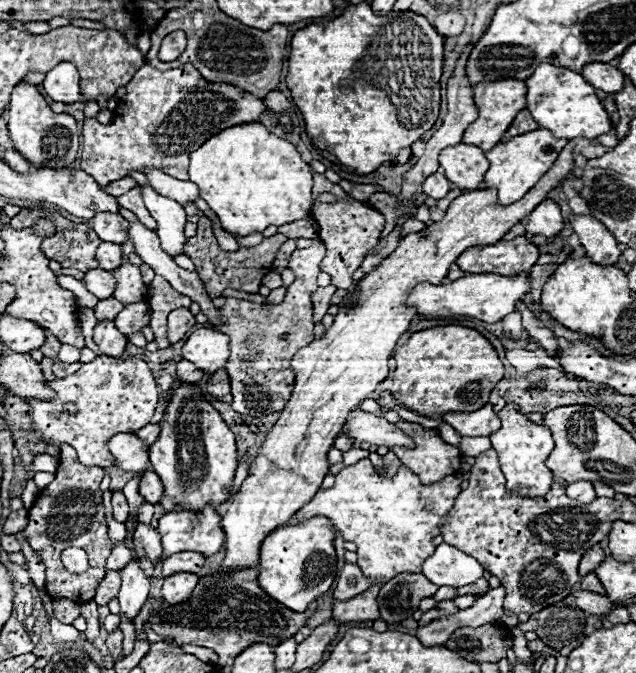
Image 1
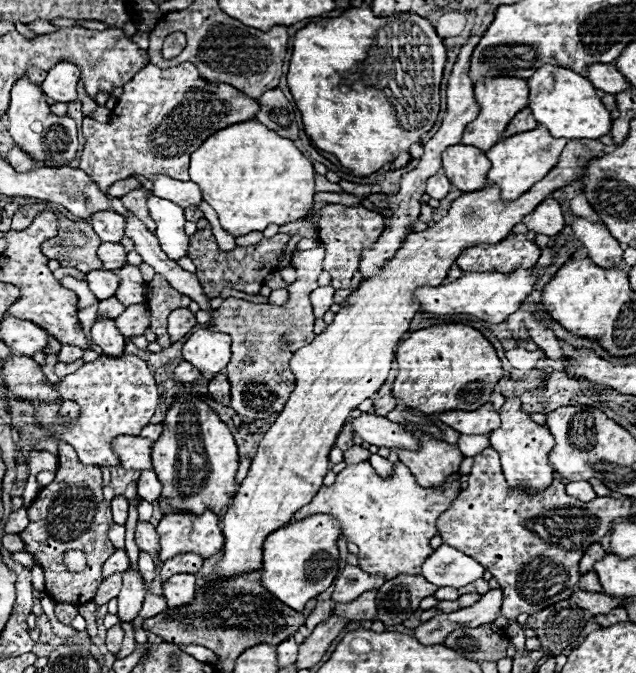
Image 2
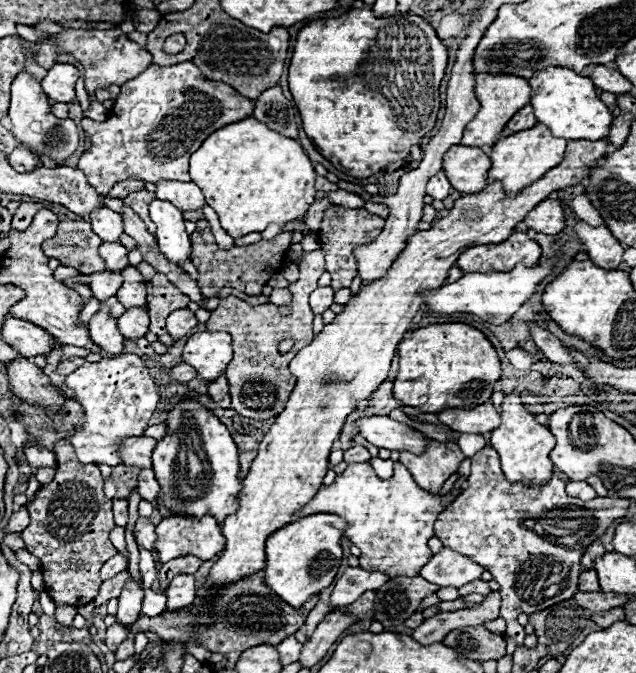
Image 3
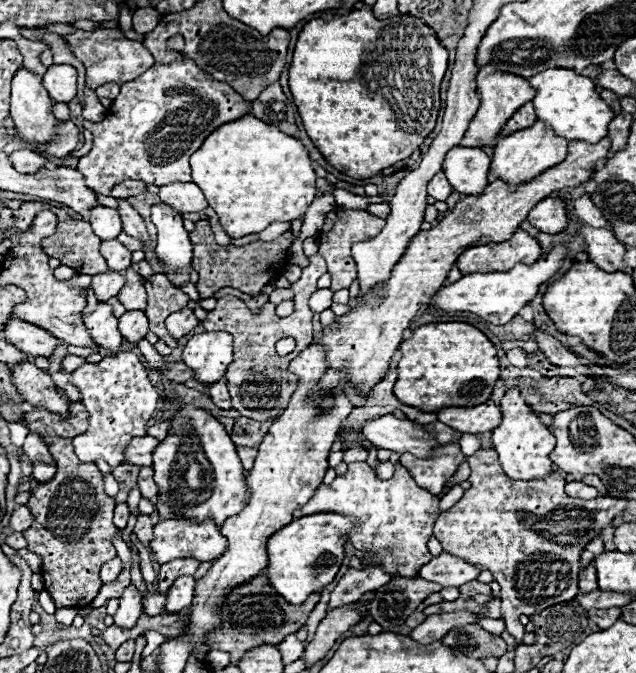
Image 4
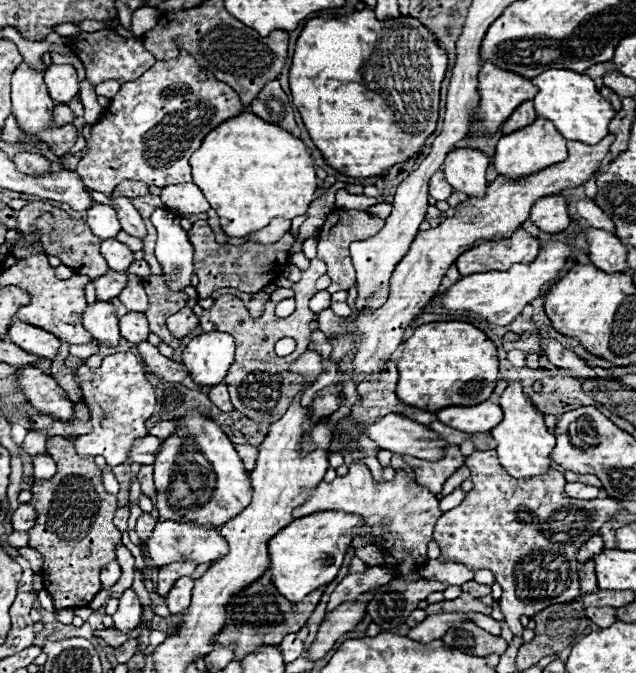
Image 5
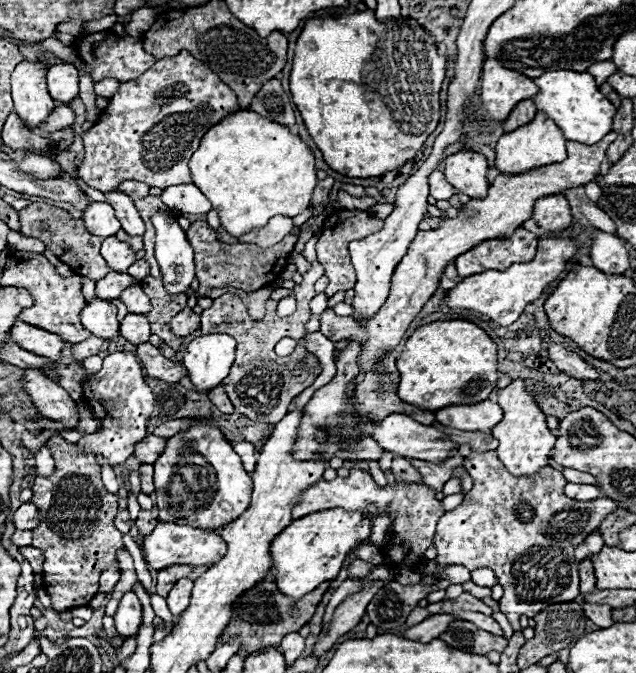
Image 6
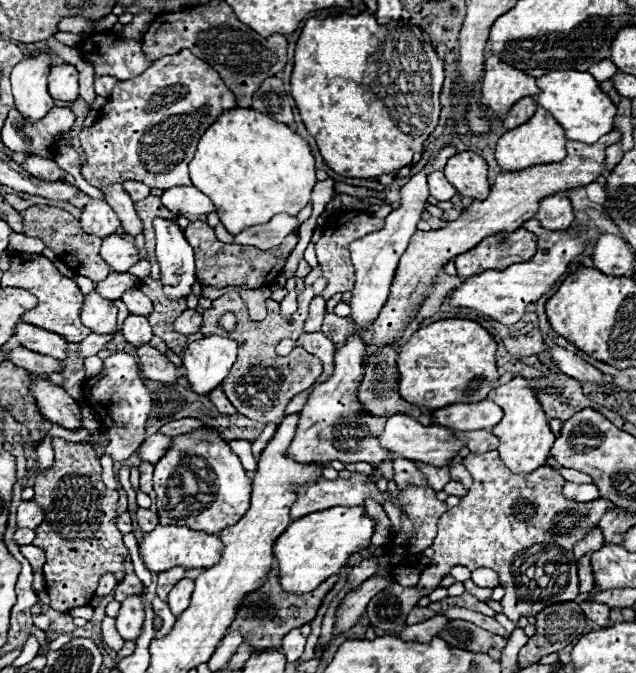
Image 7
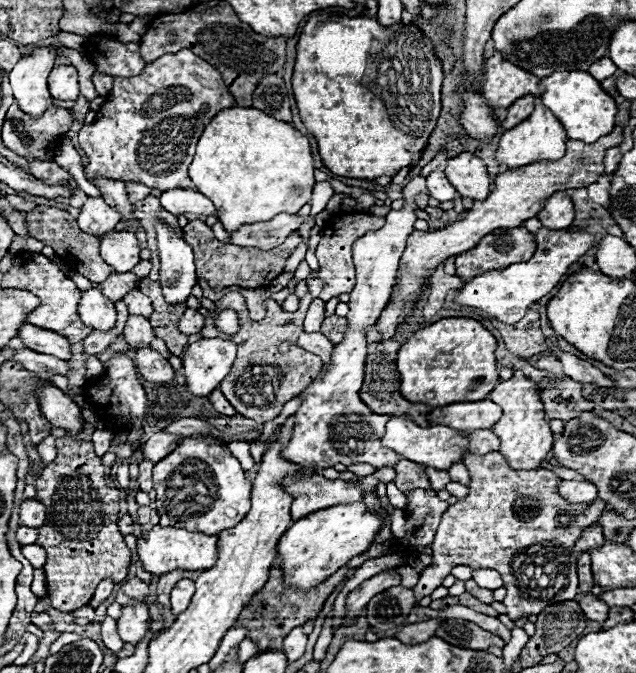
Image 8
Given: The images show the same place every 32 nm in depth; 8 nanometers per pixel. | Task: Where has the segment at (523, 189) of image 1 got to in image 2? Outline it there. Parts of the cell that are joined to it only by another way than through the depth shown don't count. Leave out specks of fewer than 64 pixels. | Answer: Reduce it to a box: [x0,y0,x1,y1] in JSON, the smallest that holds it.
[486,126,566,202]

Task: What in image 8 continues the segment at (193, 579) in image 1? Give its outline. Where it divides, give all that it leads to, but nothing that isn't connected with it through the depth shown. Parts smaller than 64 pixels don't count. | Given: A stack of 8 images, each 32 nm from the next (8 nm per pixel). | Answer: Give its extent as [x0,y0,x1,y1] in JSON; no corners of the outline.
[170,578,194,614]

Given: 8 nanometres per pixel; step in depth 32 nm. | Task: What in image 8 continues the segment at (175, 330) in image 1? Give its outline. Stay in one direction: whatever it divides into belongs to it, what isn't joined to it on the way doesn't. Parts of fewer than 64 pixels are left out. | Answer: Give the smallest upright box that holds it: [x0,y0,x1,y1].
[178,308,204,334]

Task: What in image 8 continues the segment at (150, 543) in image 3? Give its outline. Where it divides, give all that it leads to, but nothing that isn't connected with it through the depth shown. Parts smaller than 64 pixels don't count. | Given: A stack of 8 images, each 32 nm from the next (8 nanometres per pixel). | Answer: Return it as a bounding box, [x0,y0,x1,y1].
[136,506,158,530]

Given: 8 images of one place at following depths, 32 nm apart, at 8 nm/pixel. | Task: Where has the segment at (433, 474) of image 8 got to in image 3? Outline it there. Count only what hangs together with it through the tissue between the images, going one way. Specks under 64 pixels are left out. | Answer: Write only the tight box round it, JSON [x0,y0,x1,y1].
[400,440,464,492]

